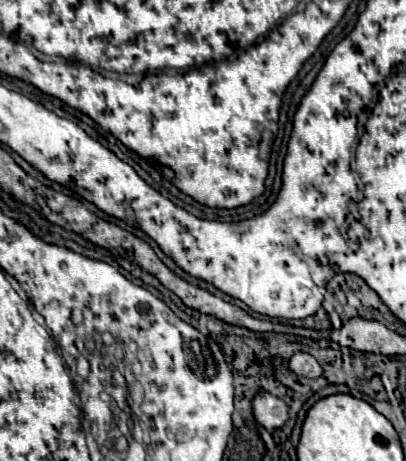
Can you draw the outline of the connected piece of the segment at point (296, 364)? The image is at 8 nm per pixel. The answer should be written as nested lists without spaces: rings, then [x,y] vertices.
[[[298,352],[290,358],[290,370],[298,376],[308,376],[308,378],[318,378],[322,374],[322,368],[320,364],[310,356],[310,354],[304,354],[304,352]]]

